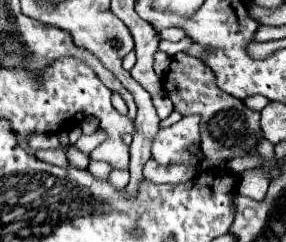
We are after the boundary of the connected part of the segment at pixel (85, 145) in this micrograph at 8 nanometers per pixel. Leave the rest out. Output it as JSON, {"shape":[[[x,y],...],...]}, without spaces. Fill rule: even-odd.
{"shape":[[[98,128],[98,130],[96,130],[94,134],[90,134],[90,136],[80,136],[80,138],[76,140],[76,144],[72,144],[72,146],[78,148],[78,150],[82,150],[82,152],[86,152],[86,154],[90,154],[104,138],[106,138],[104,130]]]}

